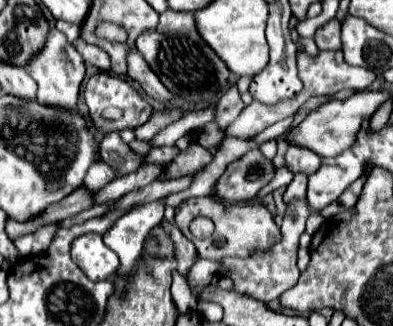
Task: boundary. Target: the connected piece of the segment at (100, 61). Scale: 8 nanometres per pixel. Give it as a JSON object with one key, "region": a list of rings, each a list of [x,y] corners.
{"region":[[[80,37],[74,41],[74,45],[76,45],[78,53],[84,57],[86,63],[90,63],[90,65],[102,69],[102,71],[108,71],[108,69],[110,69],[110,57],[106,55],[104,49],[100,49],[100,47],[96,47],[96,45],[88,45],[88,43],[84,43]]]}

